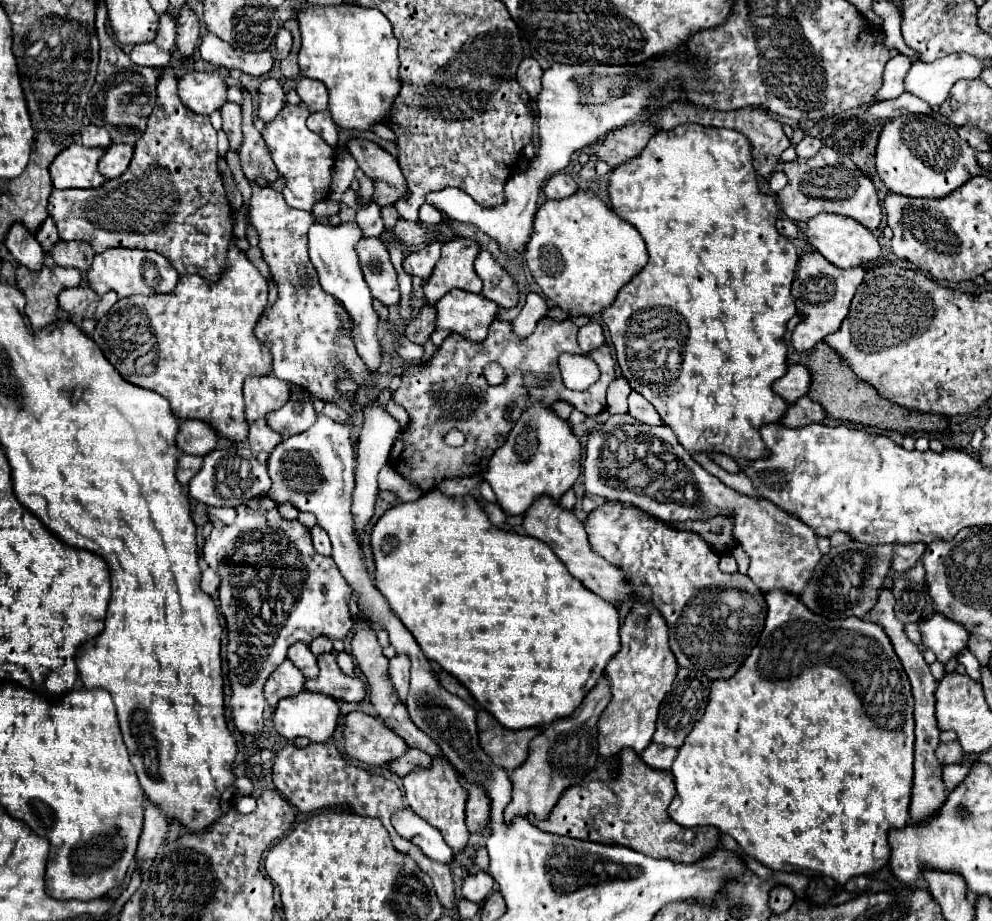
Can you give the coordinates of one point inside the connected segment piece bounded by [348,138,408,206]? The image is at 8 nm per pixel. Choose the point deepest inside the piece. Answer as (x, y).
(382, 168)

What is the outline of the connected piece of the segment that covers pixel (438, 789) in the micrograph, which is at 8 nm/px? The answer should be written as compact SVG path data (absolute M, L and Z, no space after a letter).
M434 758L434 764L430 770L418 768L408 776L404 776L402 780L404 780L404 796L408 806L430 826L440 830L440 834L444 836L444 842L452 848L454 854L460 854L466 848L470 838L470 832L464 820L464 804L468 800L468 792L460 786L458 774L454 772L452 764L448 764L444 758Z

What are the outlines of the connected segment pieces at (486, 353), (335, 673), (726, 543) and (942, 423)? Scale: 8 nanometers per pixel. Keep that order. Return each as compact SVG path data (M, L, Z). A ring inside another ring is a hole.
M542 318L534 330L532 336L528 336L526 340L520 340L514 332L512 332L512 324L508 322L500 322L494 320L490 324L488 336L484 342L468 342L464 336L460 334L452 334L444 340L444 344L438 348L438 352L432 356L430 362L426 364L412 364L406 368L406 372L402 374L402 382L398 386L398 390L394 392L394 400L398 404L402 404L410 416L410 424L408 428L398 436L398 440L394 442L392 454L390 454L390 466L400 472L406 480L414 482L416 486L420 486L424 492L428 492L430 488L434 488L434 484L446 480L446 478L454 478L454 476L472 476L472 474L482 474L488 468L490 456L494 456L494 452L506 442L506 436L510 434L510 428L514 426L514 420L518 420L518 416L532 404L532 402L540 402L544 406L552 406L556 400L564 400L568 404L572 404L576 410L580 410L586 416L596 416L600 412L604 412L606 408L606 390L608 384L616 378L614 374L614 360L610 354L610 346L602 344L596 350L596 362L600 368L600 378L596 382L596 388L588 388L584 392L572 392L562 384L560 378L560 370L558 370L558 356L562 352L570 352L570 354L582 354L580 346L576 342L576 334L578 334L578 326L572 320L562 320L556 322L552 318ZM490 362L498 362L506 372L508 372L508 382L500 384L500 386L490 386L484 378L484 366ZM532 374L536 378L534 384L526 384L524 376ZM508 404L520 404L518 412L510 412L510 418L506 422L506 406ZM450 430L460 430L466 436L464 446L460 448L452 448L444 442L444 436Z
M334 654L318 656L320 676L314 680L306 680L306 690L320 692L344 702L362 702L366 696L366 686L356 676L346 676L338 664Z
M716 516L710 520L686 520L686 522L666 522L670 528L676 530L688 530L688 532L696 532L698 536L702 536L710 548L716 554L726 554L732 552L738 542L734 538L734 518L732 516Z
M818 342L812 350L808 352L790 352L788 354L790 364L802 364L808 368L812 376L812 384L808 390L808 398L818 402L828 416L842 420L842 422L852 422L852 424L862 424L862 426L876 426L882 430L896 430L900 434L910 434L910 432L942 432L946 428L946 416L938 414L922 414L918 410L908 410L892 400L886 400L880 396L868 382L860 380L848 366L848 362L832 350L828 344Z

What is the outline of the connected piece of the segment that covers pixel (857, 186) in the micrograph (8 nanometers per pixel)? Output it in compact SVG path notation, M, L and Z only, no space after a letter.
M822 146L820 152L812 158L796 158L784 164L784 174L788 176L788 184L776 194L780 210L794 222L806 222L822 212L840 214L854 218L870 232L878 230L882 222L882 208L878 202L876 188L872 180L858 170L858 166L832 150L830 146Z

